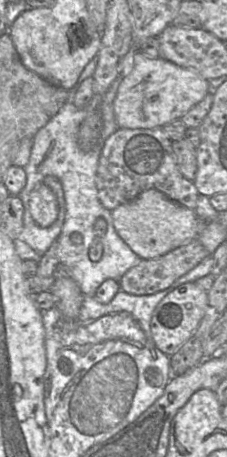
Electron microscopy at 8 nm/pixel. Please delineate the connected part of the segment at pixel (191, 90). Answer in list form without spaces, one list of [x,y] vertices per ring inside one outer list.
[[[137,51],[133,54],[133,60],[132,71],[116,81],[113,109],[119,128],[162,128],[180,119],[211,91],[209,80],[193,70],[161,58],[149,58]]]

